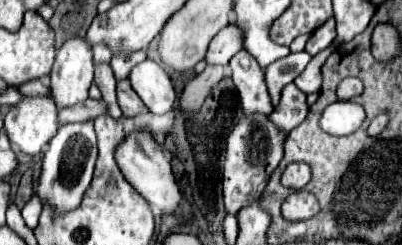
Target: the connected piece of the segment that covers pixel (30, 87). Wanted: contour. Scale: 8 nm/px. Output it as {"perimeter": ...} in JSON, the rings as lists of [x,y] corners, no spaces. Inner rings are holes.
{"perimeter":[[[31,80],[31,82],[25,82],[25,84],[17,86],[17,90],[19,90],[21,94],[29,94],[29,96],[33,96],[33,94],[47,94],[49,88],[45,86],[43,80]]]}

